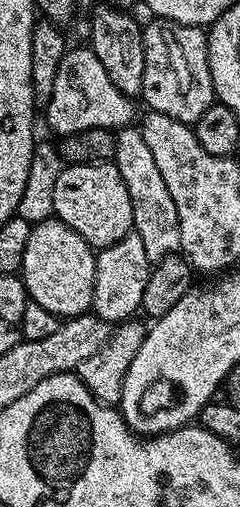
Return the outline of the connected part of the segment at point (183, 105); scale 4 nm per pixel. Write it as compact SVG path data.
M154 18L152 22L149 24L146 22L143 27L145 64L143 65L143 89L140 98L145 99L147 105L145 107L150 112L166 114L167 117L177 122L192 125L199 117L203 117L203 113L215 101L209 68L209 41L206 32L200 27L188 27L170 19Z

